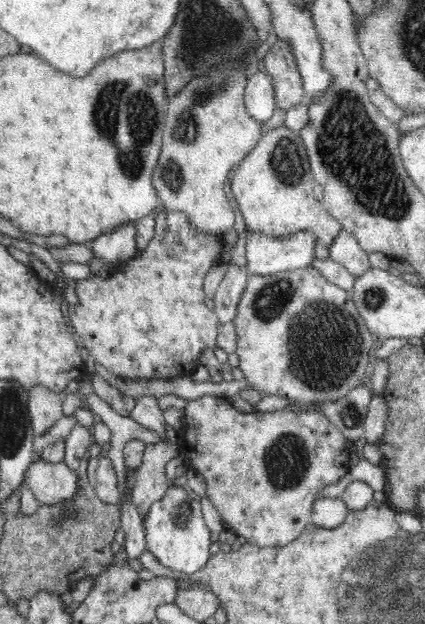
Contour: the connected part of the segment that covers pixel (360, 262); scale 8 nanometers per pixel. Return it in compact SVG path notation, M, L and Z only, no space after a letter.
M339 230L338 236L328 249L330 258L340 263L355 277L360 276L371 267L367 257L368 253L361 249L359 242L347 230Z

